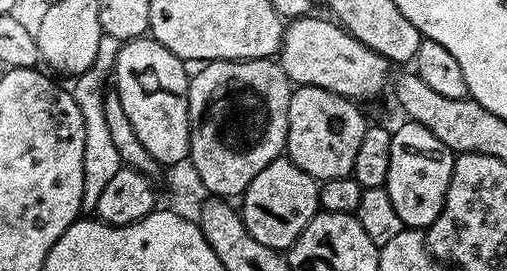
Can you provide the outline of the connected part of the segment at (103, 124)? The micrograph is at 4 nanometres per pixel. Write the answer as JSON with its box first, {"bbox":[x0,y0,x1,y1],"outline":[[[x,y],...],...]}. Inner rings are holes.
{"bbox":[70,34,123,212],"outline":[[[102,34],[100,42],[98,42],[96,58],[91,68],[75,77],[70,88],[73,101],[79,107],[81,117],[84,120],[84,194],[81,198],[81,206],[83,211],[86,212],[97,209],[100,194],[104,192],[104,187],[108,186],[113,175],[117,174],[120,168],[123,167],[120,154],[117,153],[116,146],[113,145],[112,137],[109,135],[103,100],[121,45],[122,41],[118,38]]]}

